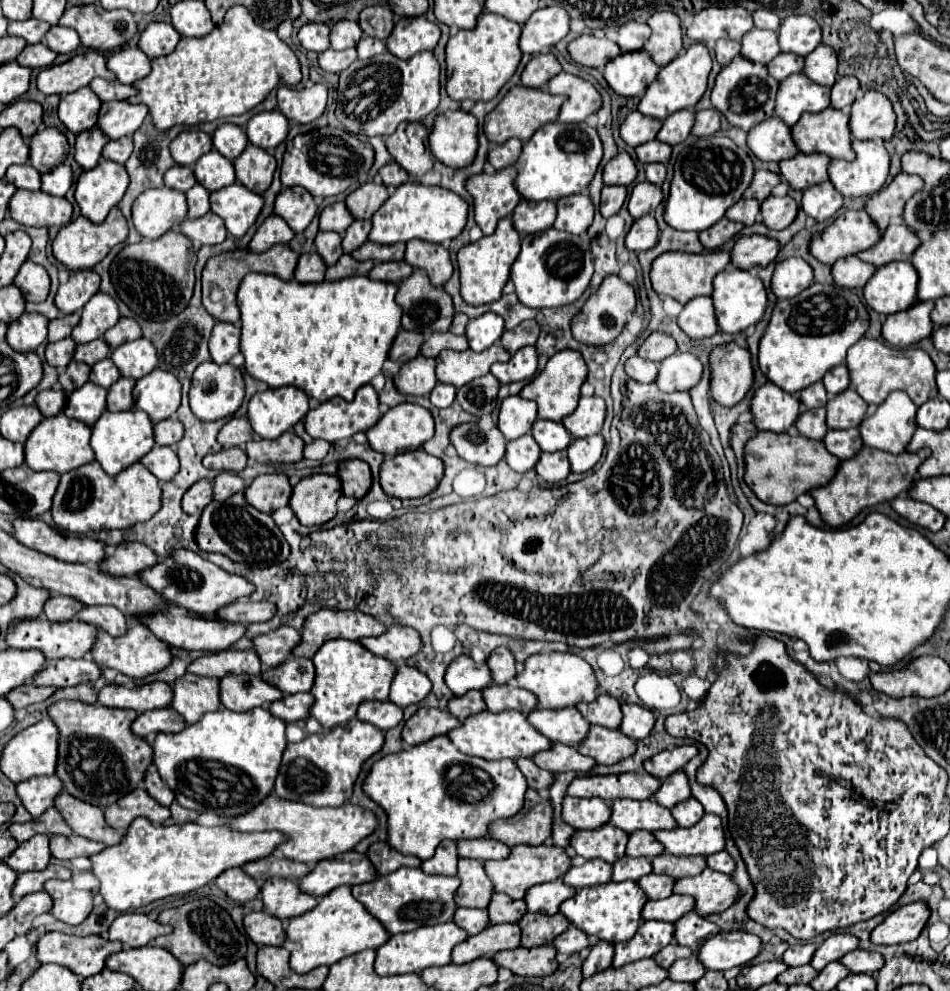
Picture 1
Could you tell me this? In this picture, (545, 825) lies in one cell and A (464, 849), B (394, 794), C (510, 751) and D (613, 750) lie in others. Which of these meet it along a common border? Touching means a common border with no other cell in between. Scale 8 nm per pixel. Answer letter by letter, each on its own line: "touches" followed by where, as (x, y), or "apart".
A: touches (500, 841)
B: touches (509, 817)
C: apart
D: apart

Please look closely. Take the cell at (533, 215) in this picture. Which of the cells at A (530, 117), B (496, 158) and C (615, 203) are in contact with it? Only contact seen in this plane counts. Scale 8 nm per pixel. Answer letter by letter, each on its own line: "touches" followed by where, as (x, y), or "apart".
A: apart
B: apart
C: apart

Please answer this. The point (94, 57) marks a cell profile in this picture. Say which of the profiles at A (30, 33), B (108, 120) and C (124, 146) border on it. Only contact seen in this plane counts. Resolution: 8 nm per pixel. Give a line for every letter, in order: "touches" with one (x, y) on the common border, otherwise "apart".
A: apart
B: apart
C: apart

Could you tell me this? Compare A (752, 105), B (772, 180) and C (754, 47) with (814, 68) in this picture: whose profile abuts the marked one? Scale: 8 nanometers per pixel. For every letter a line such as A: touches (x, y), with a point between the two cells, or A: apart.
A: apart
B: apart
C: apart

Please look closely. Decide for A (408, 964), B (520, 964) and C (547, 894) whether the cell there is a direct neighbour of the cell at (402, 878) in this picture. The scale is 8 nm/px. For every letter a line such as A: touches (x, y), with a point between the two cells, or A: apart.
A: touches (420, 927)
B: apart
C: apart

